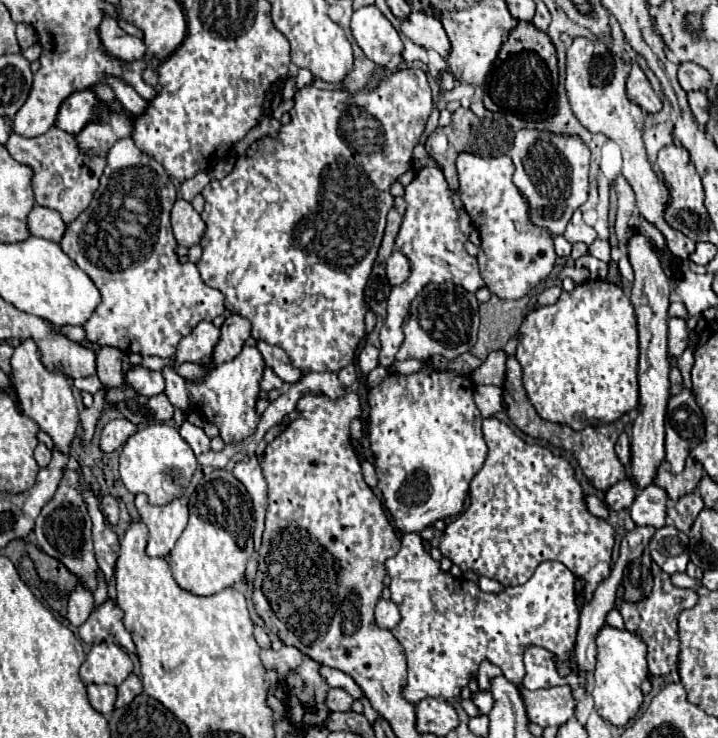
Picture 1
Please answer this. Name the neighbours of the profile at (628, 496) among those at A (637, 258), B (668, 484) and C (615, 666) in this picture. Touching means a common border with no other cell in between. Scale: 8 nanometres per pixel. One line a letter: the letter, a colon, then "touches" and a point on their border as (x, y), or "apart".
A: touches (634, 482)
B: apart
C: apart

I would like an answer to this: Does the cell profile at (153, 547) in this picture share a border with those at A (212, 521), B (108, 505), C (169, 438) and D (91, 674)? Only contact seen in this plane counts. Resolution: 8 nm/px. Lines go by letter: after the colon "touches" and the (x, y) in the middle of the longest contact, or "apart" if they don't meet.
A: touches (181, 533)
B: apart
C: touches (156, 504)
D: apart

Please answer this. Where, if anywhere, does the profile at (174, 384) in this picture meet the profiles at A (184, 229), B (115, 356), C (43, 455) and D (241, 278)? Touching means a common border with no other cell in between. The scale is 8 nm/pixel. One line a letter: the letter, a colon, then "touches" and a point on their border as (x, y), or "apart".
A: apart
B: apart
C: apart
D: apart

